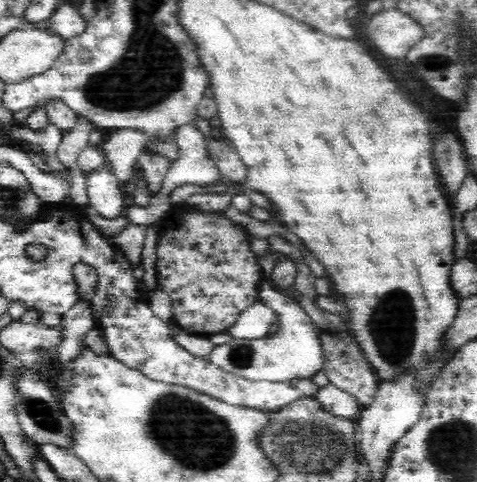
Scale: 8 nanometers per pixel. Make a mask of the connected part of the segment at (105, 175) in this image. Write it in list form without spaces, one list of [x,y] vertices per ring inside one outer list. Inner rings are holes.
[[[108,162],[101,169],[95,169],[87,175],[86,189],[88,205],[93,206],[99,215],[107,219],[117,219],[125,215],[128,199]]]

